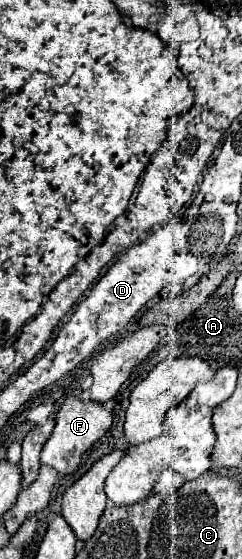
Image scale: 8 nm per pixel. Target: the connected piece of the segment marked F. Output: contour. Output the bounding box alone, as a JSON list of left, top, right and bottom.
[40,397,112,475]

